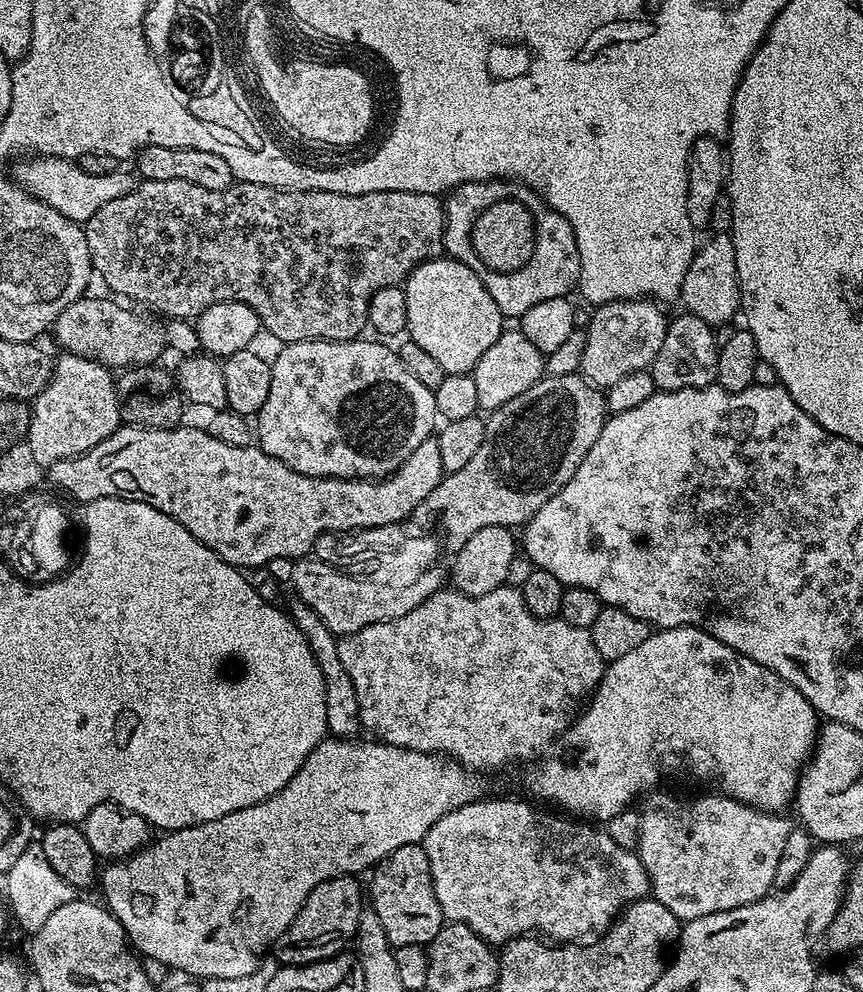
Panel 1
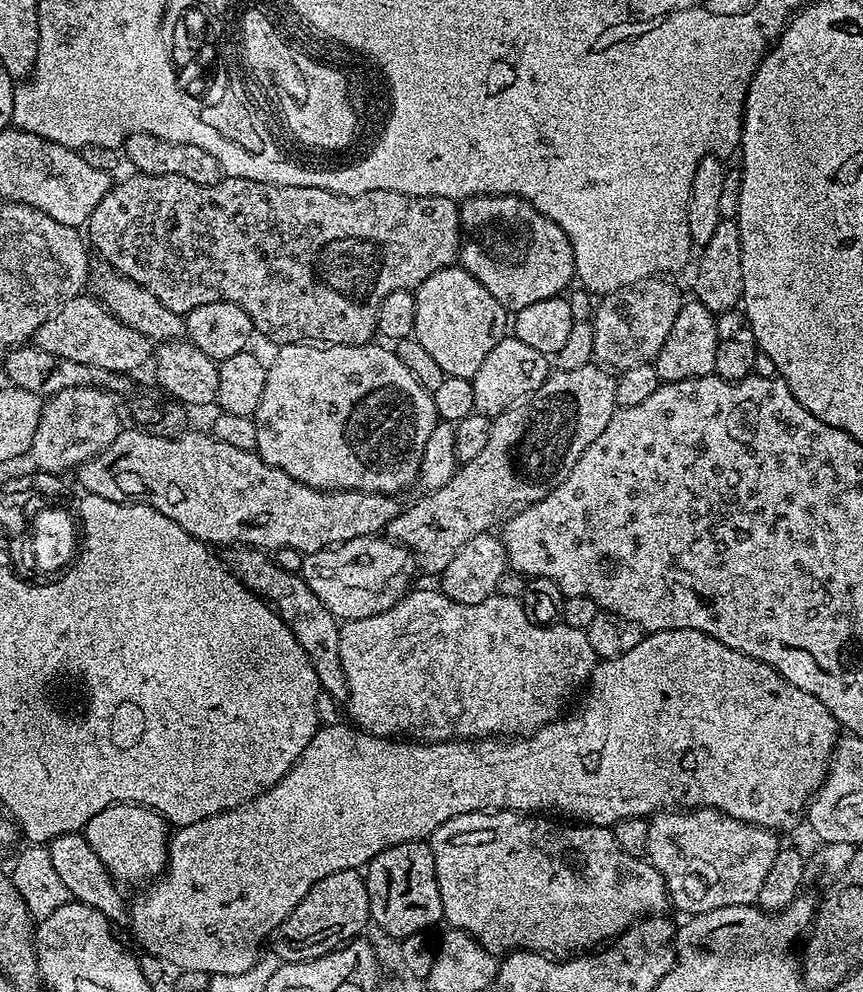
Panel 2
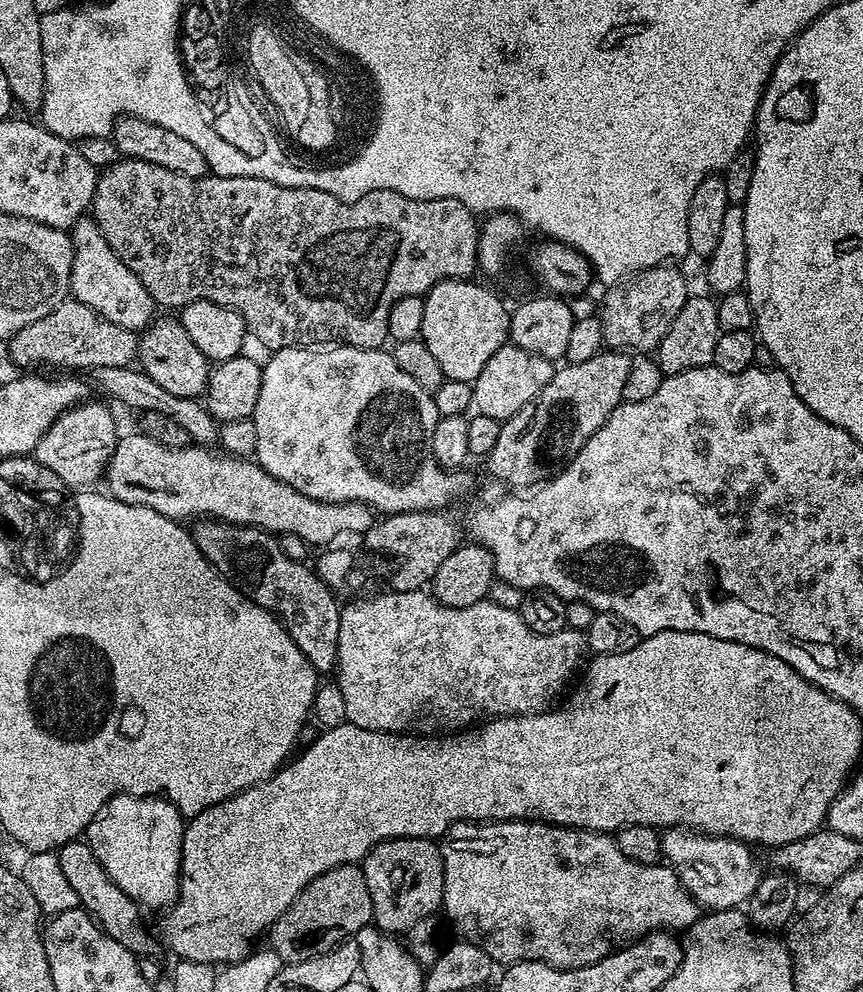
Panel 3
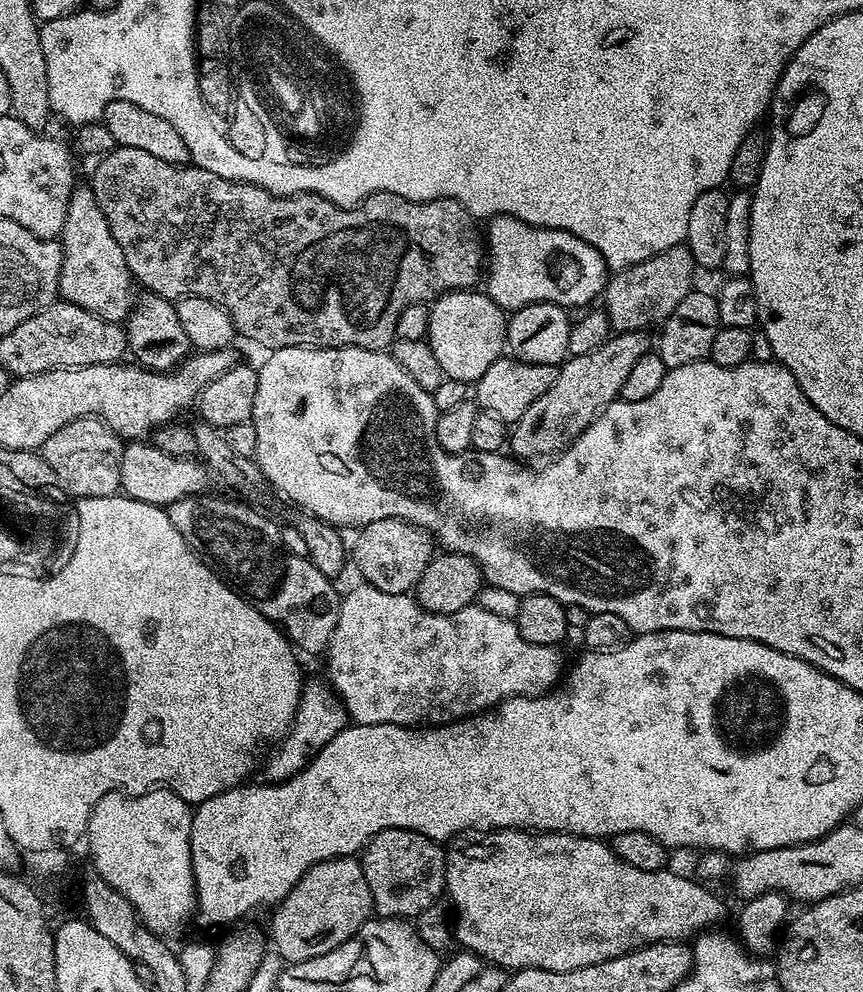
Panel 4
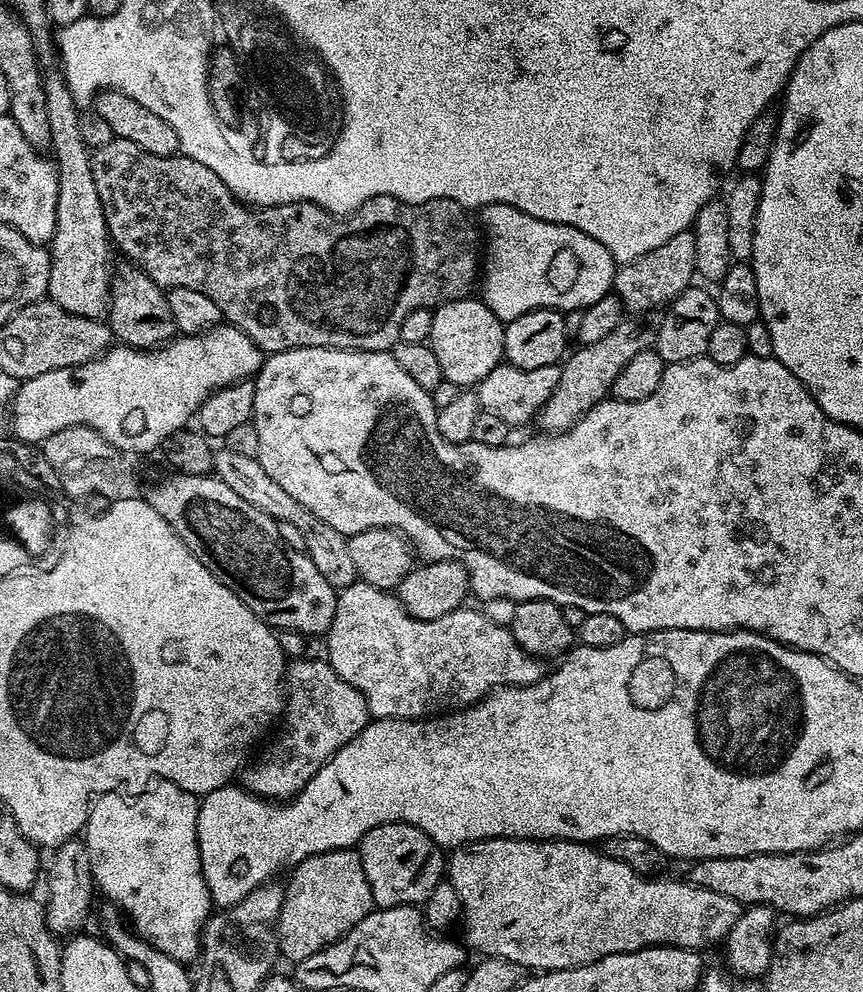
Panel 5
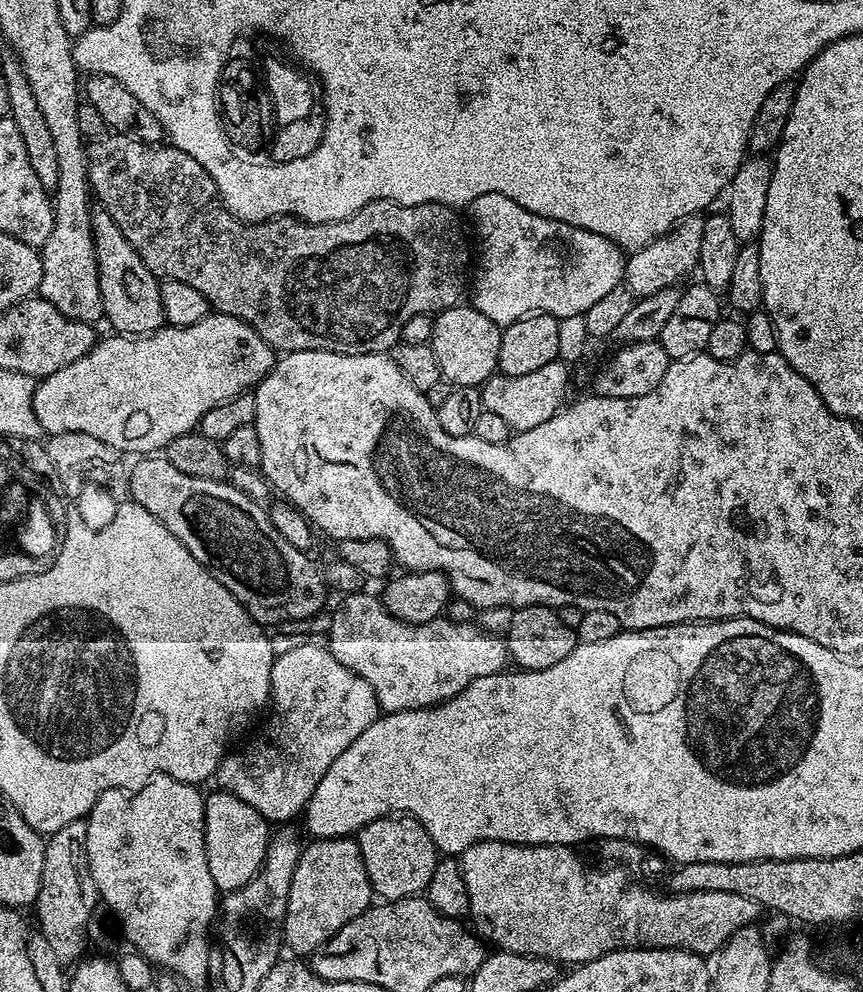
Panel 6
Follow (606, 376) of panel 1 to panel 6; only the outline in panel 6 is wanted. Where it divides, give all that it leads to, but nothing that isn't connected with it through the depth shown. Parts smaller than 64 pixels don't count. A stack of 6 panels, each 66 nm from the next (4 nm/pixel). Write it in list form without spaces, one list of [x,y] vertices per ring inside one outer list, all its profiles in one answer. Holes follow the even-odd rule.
[[[697,214],[682,218],[668,232],[654,238],[649,244],[639,245],[627,257],[624,266],[623,283],[633,297],[658,294],[658,290],[679,285],[680,279],[688,271],[695,269],[700,263],[702,254],[702,230],[704,229],[704,216]]]

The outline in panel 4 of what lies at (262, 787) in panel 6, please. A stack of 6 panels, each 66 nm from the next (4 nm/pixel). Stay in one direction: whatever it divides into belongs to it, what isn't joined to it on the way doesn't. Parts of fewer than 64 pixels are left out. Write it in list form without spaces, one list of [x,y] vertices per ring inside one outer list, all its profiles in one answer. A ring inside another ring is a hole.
[[[305,683],[292,729],[263,765],[262,772],[268,775],[265,777],[269,781],[293,779],[346,727],[346,711],[340,697],[327,683],[324,684]]]

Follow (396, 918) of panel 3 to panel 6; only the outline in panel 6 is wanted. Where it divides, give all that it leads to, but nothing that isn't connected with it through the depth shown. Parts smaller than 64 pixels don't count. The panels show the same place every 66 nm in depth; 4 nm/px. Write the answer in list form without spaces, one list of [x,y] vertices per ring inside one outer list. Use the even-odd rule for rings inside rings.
[[[382,814],[359,829],[358,843],[373,893],[381,901],[405,900],[427,889],[436,869],[438,849],[435,839],[411,814]]]

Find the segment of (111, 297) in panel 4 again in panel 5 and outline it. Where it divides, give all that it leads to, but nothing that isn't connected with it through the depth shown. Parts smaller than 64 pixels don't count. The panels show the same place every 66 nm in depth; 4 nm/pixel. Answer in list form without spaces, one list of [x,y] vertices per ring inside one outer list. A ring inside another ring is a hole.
[[[45,71],[44,89],[52,139],[50,152],[58,174],[58,210],[54,234],[50,241],[52,261],[47,299],[70,314],[104,320],[108,315],[110,302],[114,245],[108,235],[108,223],[102,210],[102,198],[98,198],[98,186],[94,186],[90,149],[86,142],[82,142],[82,133],[78,131],[81,109],[66,86],[63,72]]]

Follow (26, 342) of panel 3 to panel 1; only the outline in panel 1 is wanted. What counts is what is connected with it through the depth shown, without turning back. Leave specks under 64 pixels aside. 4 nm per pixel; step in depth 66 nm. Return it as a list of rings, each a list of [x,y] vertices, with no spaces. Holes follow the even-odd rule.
[[[93,294],[75,300],[56,319],[54,333],[65,353],[73,356],[85,356],[88,360],[97,360],[109,370],[127,370],[140,364],[156,364],[159,356],[166,352],[163,327],[136,312],[131,312],[123,303],[112,300],[99,300]]]

